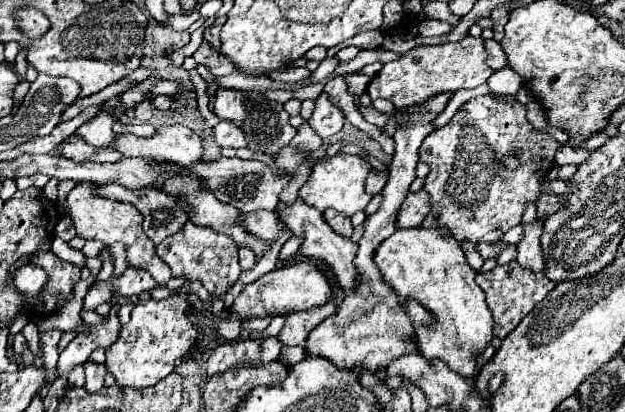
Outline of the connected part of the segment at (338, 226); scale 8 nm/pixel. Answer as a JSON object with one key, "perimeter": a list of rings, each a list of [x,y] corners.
{"perimeter":[[[328,209],[328,211],[324,211],[324,219],[326,219],[326,223],[328,223],[338,235],[342,235],[342,237],[350,237],[350,235],[352,235],[350,217],[346,217],[346,215],[338,213],[338,211]]]}

